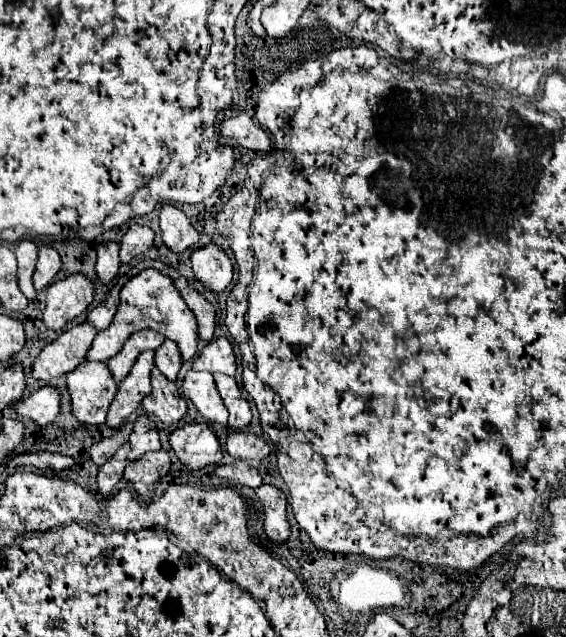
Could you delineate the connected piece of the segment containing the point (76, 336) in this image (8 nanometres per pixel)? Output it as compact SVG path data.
M88 322L72 326L38 354L32 366L32 376L44 382L66 376L76 366L86 362L86 354L96 334L98 330L94 330Z

